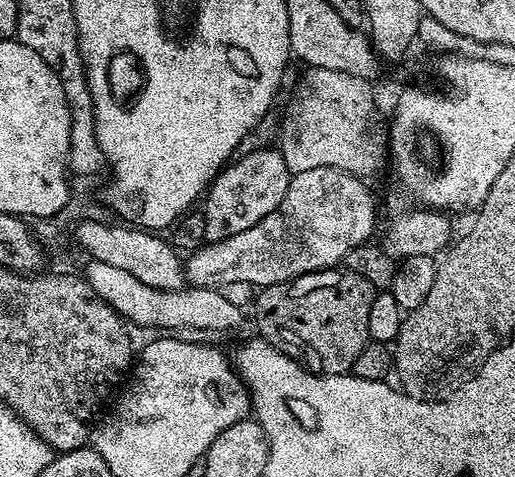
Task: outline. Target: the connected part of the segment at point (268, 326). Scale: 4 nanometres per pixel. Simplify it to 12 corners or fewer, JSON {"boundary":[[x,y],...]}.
{"boundary":[[346,268],[262,287],[258,337],[345,374],[377,291]]}

